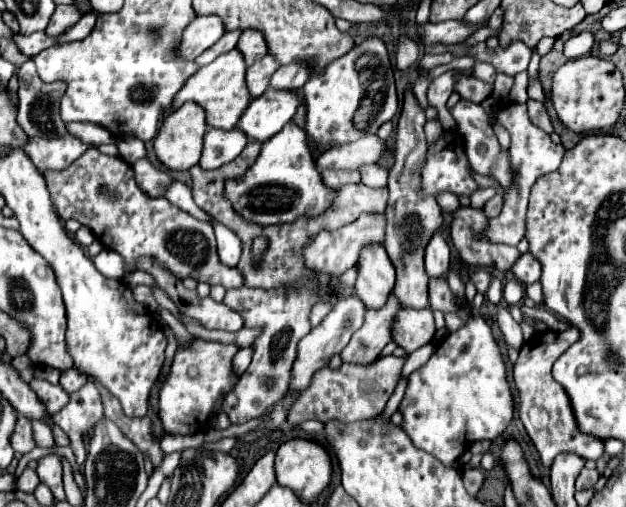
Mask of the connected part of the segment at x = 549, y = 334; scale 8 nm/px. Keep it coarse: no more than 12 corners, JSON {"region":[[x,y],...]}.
{"region":[[576,327],[534,333],[514,381],[520,419],[544,467],[562,451],[598,461],[604,439],[582,435],[552,377]]}

